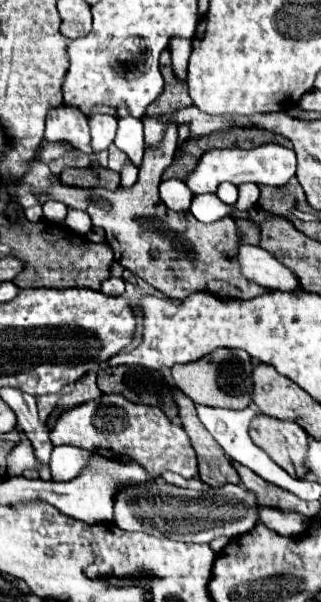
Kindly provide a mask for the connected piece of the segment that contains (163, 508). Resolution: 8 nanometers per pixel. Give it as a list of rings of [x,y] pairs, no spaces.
[[[163,478],[151,484],[121,490],[115,500],[113,522],[129,532],[147,532],[157,538],[181,542],[211,542],[215,538],[235,538],[255,528],[261,504],[243,484],[225,484],[197,494],[195,500],[181,496],[181,488],[163,484]]]

